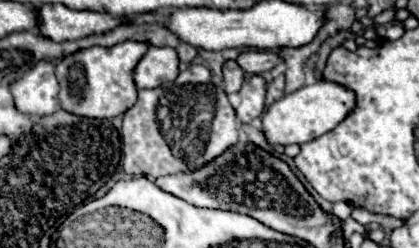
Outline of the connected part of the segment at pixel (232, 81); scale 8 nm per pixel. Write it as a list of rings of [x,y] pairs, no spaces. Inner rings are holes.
[[[226,61],[224,63],[224,91],[226,93],[234,93],[234,91],[238,91],[240,89],[240,85],[242,85],[242,81],[244,81],[244,71],[242,71],[242,67],[236,63],[236,61]]]

